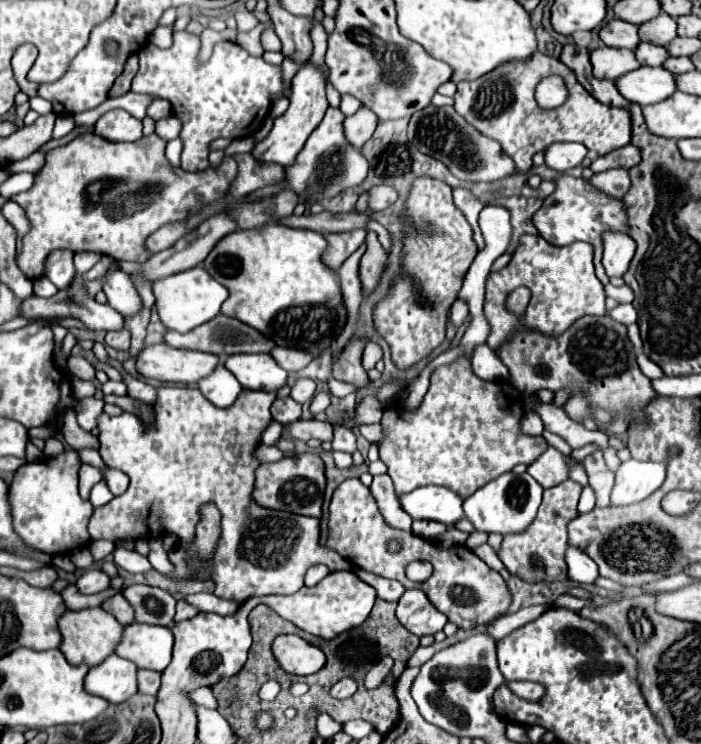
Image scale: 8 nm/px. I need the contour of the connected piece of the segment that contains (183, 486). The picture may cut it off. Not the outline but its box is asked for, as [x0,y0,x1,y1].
[89,387,351,603]

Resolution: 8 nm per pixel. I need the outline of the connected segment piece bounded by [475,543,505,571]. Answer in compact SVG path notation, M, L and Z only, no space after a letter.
M487 543L485 545L481 545L481 547L477 547L475 549L475 553L491 567L491 569L495 569L495 571L501 571L501 569L505 569L505 565L497 559L497 553L493 551L493 547L489 547Z

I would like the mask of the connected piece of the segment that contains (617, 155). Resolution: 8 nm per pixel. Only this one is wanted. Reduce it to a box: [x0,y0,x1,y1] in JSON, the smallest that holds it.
[591,145,641,173]

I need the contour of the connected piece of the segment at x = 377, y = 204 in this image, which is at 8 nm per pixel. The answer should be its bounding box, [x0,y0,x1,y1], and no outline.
[369,185,397,211]

